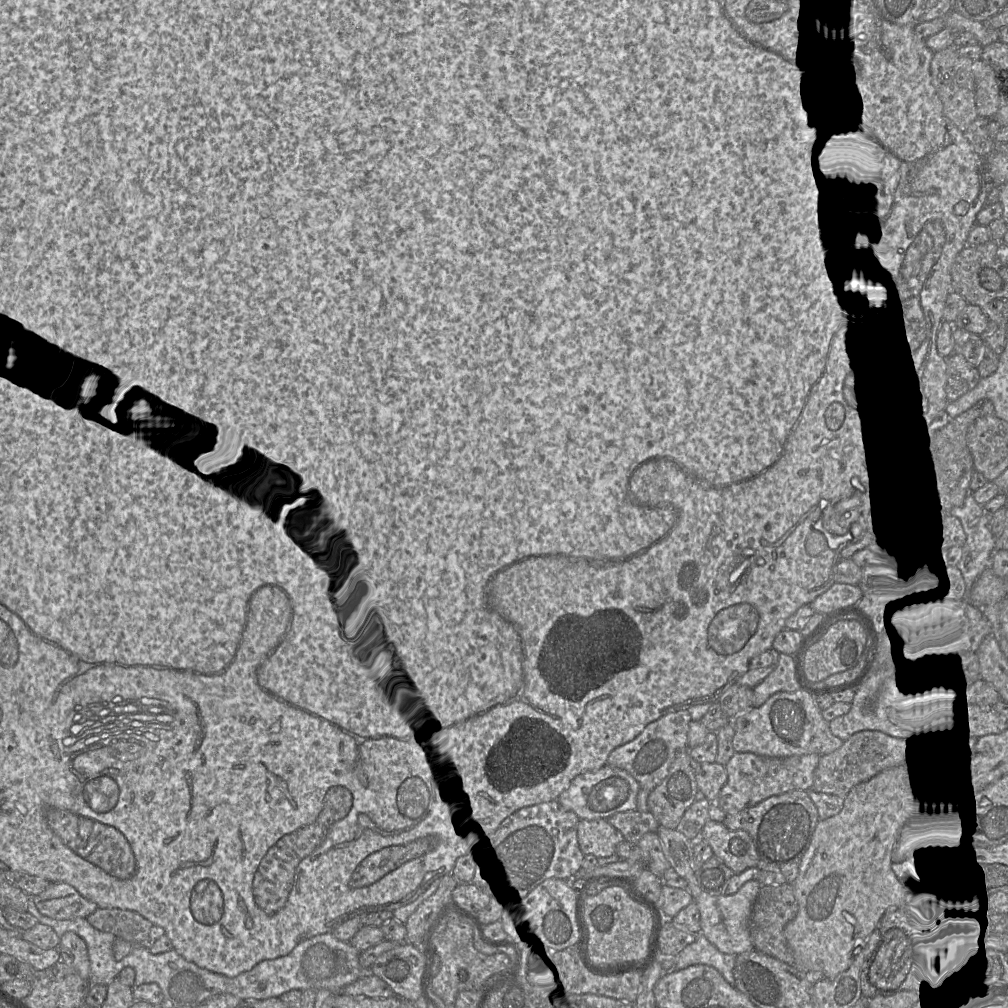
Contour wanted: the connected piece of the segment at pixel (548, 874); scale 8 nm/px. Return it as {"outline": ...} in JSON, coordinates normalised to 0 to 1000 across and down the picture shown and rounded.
{"outline":[[[553,794],[517,802],[503,811],[487,830],[471,844],[471,859],[467,875],[484,890],[504,896],[520,890],[545,871],[568,872],[574,867],[579,847],[572,829],[574,811]]]}

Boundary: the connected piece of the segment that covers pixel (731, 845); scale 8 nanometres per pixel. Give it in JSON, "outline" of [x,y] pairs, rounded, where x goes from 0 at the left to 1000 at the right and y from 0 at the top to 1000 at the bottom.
{"outline":[[[702,813],[694,831],[706,841],[707,847],[728,866],[751,860],[753,849],[744,828],[737,823],[723,823],[717,816]]]}

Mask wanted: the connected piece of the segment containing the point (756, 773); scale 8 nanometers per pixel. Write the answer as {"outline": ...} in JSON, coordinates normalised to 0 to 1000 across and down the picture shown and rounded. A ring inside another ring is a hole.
{"outline":[[[729,746],[719,759],[722,772],[711,795],[707,797],[708,807],[716,805],[720,809],[729,808],[768,789],[785,784],[804,784],[813,751],[812,748],[798,748],[769,752],[744,746]]]}

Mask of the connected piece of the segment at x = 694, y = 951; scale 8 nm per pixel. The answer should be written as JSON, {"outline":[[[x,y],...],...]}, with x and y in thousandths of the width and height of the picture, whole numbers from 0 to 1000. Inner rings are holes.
{"outline":[[[693,927],[688,936],[670,948],[667,960],[660,963],[666,965],[686,957],[698,956],[711,961],[723,976],[728,977],[730,948],[715,944],[697,927]]]}

